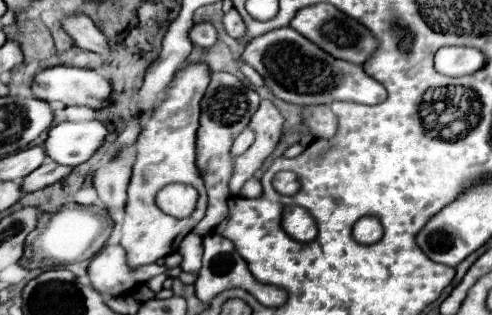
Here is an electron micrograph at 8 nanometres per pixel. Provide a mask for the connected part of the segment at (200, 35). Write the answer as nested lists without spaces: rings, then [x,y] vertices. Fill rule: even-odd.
[[[196,22],[196,24],[190,28],[188,38],[192,40],[194,46],[206,50],[206,48],[210,48],[210,46],[216,44],[218,34],[216,34],[216,28],[214,28],[212,22]]]

